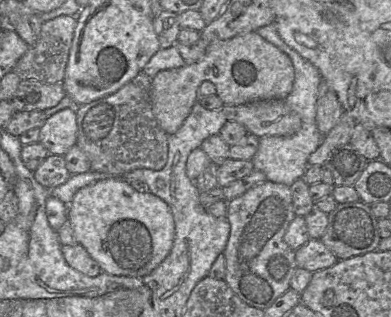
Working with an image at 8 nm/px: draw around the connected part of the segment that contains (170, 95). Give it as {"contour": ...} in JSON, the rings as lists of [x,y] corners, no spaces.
{"contour":[[[257,31],[208,44],[205,56],[200,61],[161,70],[152,79],[150,90],[152,111],[159,125],[167,134],[175,133],[182,126],[193,105],[199,100],[199,86],[203,81],[210,81],[215,85],[216,94],[224,105],[239,105],[259,100],[284,100],[293,89],[295,69],[290,57],[260,36]]]}

